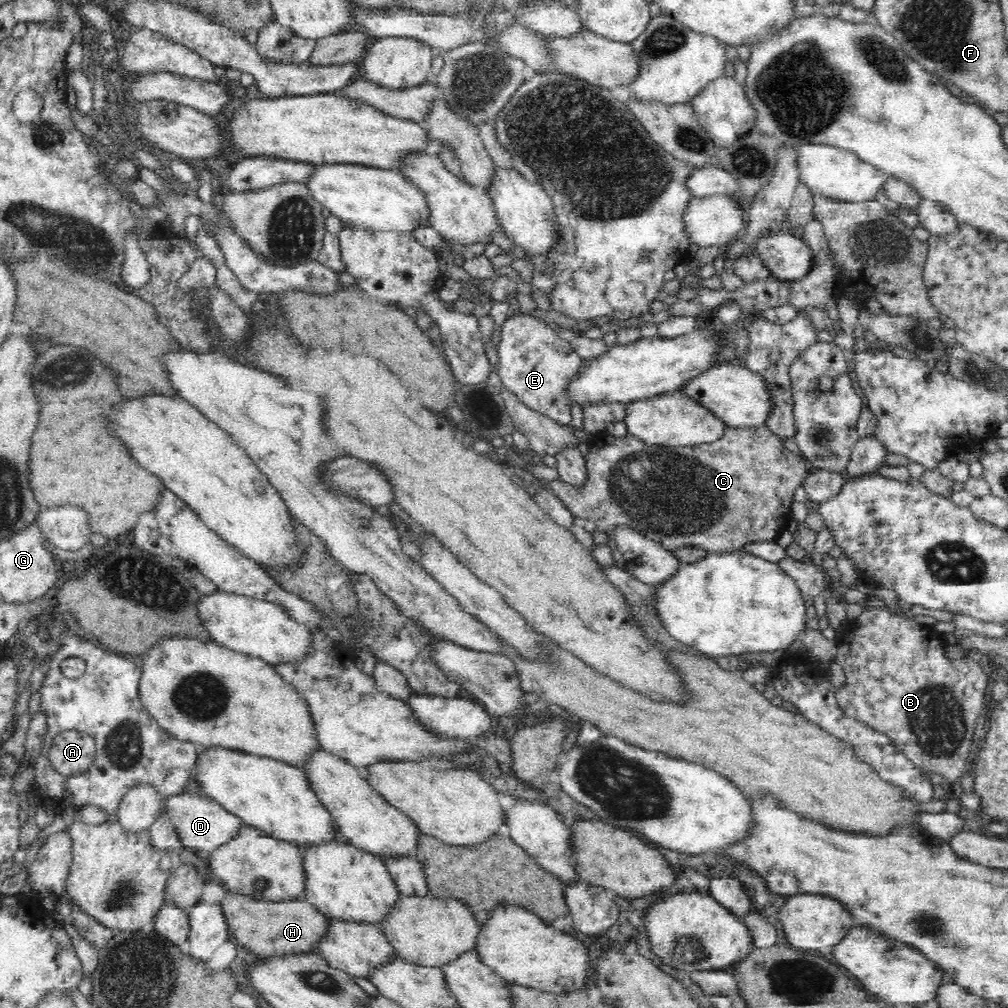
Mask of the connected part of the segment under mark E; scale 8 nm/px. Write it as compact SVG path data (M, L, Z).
M519 314L503 322L497 344L497 374L503 387L508 389L524 406L539 412L561 425L570 424L572 404L568 397L568 386L576 380L580 368L585 364L570 341L560 338L554 326L546 321Z

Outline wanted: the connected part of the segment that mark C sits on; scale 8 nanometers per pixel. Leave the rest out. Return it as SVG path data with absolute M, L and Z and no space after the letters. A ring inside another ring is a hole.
M728 427L724 436L720 440L710 444L700 444L698 446L671 447L664 445L648 444L638 437L628 433L626 436L614 436L608 432L602 432L600 435L594 435L592 443L589 446L589 452L586 455L589 471L589 482L586 487L575 488L562 480L552 480L548 482L550 490L559 496L559 499L571 510L573 517L588 519L596 525L597 530L608 533L614 533L619 527L628 527L640 535L654 540L661 544L662 548L674 552L678 548L696 547L702 548L708 552L717 552L717 554L727 554L742 551L748 544L760 542L772 542L778 540L778 536L787 528L792 521L792 503L794 502L794 492L801 488L805 481L806 466L801 456L789 452L784 447L782 441L767 427L758 428L734 428Z

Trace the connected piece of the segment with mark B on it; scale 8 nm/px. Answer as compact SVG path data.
M888 606L863 610L849 625L840 628L834 641L837 644L834 661L842 666L847 678L835 694L844 716L872 725L872 728L887 734L896 748L904 751L918 767L942 775L944 786L960 778L974 759L970 750L971 740L974 740L976 722L986 704L990 680L985 663L972 657L948 658L941 632L932 626L918 624L913 618L902 617Z

